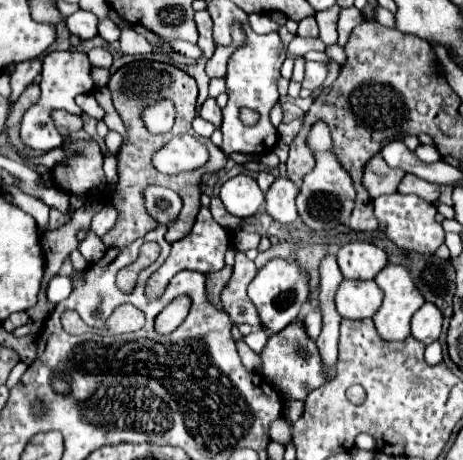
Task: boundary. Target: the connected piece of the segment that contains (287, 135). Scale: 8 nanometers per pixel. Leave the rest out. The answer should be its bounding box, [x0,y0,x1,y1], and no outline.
[278,119,302,143]

